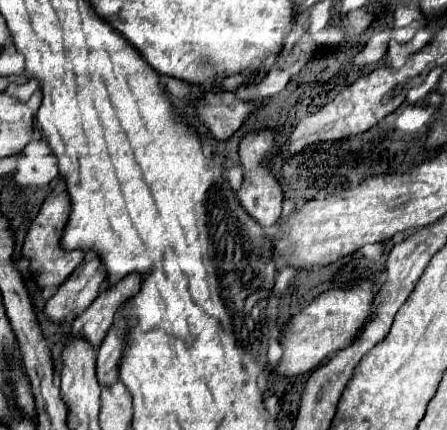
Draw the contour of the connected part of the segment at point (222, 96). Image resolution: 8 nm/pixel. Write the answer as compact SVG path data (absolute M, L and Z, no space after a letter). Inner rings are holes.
M233 91L207 93L199 103L199 119L209 127L215 139L229 139L247 119L255 103L241 101Z

